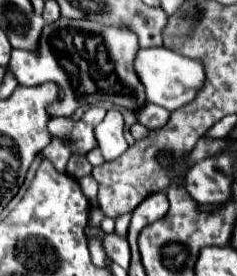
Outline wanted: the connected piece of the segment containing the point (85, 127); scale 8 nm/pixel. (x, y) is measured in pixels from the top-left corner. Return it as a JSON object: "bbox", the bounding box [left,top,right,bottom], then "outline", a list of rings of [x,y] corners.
{"bbox":[70,121,98,151],"outline":[[[76,121],[70,135],[70,147],[72,151],[92,151],[94,147],[98,147],[94,137],[94,127],[84,121]]]}

